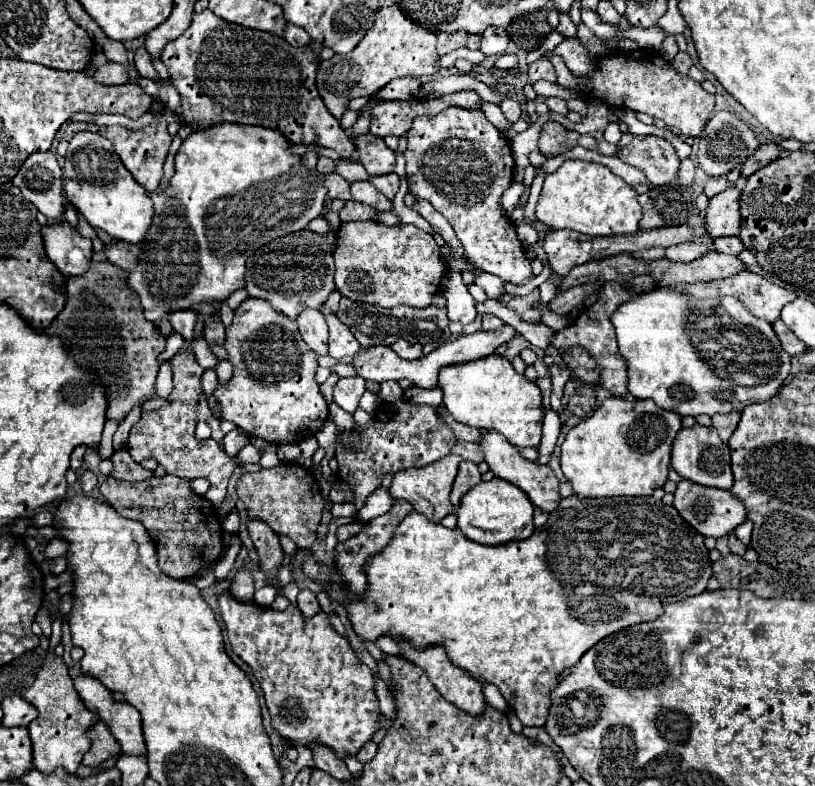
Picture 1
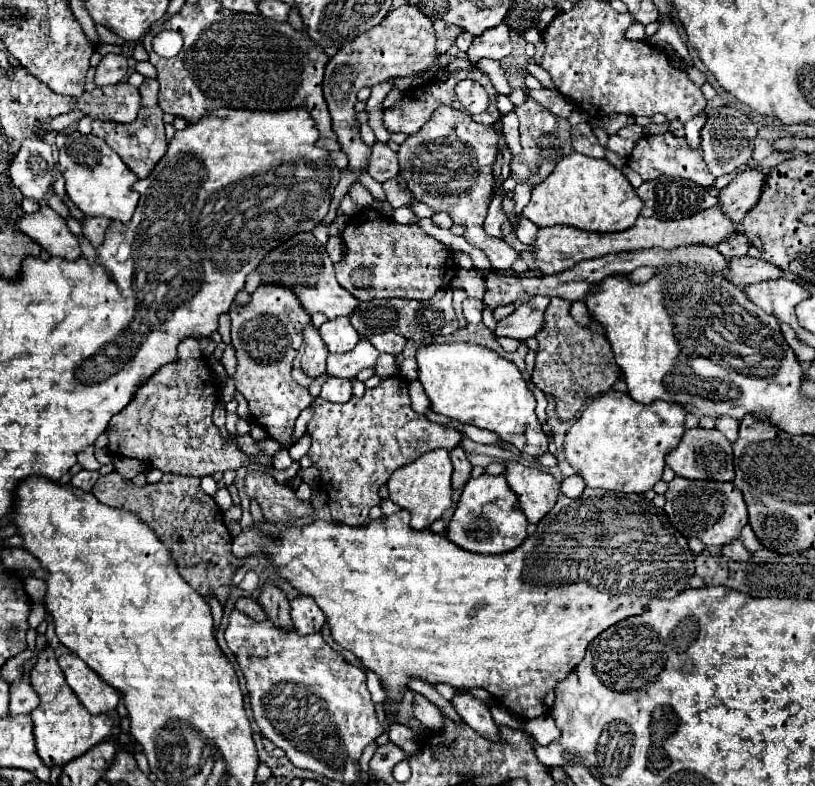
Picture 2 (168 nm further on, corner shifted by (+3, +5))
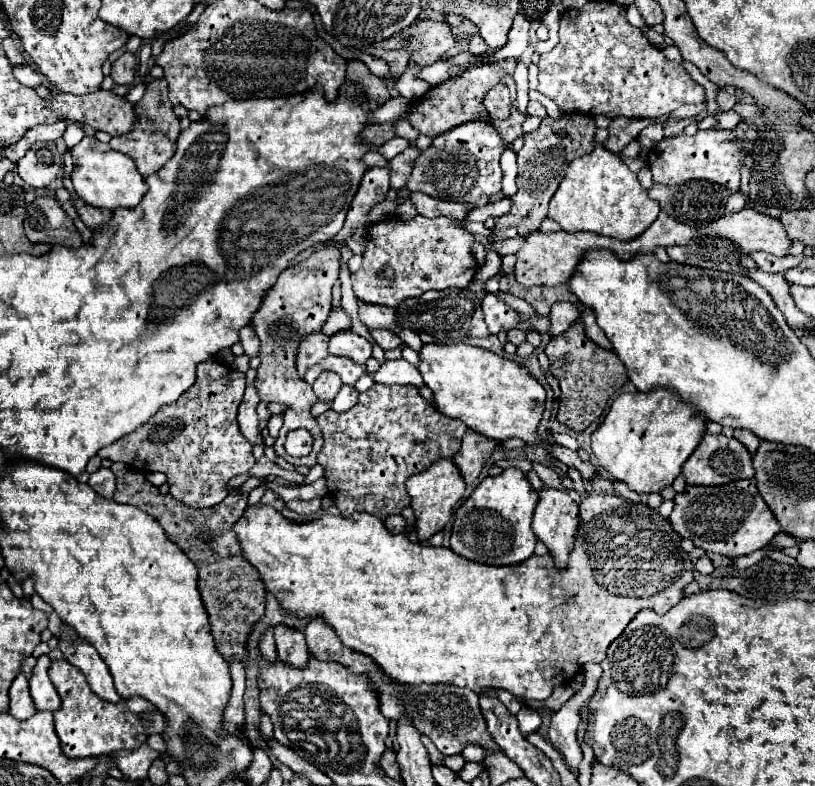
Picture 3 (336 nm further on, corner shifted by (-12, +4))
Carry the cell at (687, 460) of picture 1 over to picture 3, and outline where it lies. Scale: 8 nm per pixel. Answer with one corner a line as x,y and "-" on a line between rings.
704,434
698,448
684,462
682,474
692,486
720,486
742,478
754,478
752,456
736,438
726,438
724,434

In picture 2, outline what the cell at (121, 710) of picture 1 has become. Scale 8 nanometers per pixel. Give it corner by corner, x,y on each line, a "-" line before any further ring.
61,655
59,665
67,677
69,687
79,697
83,707
91,715
101,715
117,709
119,695
113,687
109,687
93,669
89,669
75,655

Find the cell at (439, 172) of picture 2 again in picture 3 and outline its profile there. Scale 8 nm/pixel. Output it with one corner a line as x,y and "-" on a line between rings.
466,122
464,126
434,138
432,146
416,160
406,188
410,192
424,192
438,200
476,202
476,206
488,204
488,196
502,190
502,170
498,160
506,150
500,136
494,132
496,130
492,130
486,122

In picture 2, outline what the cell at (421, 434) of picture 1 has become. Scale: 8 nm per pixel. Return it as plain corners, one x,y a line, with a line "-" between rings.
381,379
375,389
367,389
361,399
351,397
347,403
329,403
321,397
313,403
315,415
307,425
313,445
309,457
321,469
321,487
329,495
333,521
345,525
363,525
369,509
379,505
379,487
387,483
391,473
423,453
433,449
453,449
461,441
461,433
429,421
411,409
407,379

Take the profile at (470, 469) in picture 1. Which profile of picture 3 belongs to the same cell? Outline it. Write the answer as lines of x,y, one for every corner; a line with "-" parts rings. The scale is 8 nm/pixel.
468,430
464,434
462,448
452,458
452,462
458,466
458,470
460,470
466,484
472,484
478,478
478,474
482,472
486,460
492,456
496,446
498,446
496,440
492,440
484,434
478,434
474,430

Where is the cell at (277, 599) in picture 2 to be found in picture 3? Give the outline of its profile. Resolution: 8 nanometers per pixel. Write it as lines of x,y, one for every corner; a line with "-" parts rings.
276,626
274,636
276,636
278,660
294,668
306,668
308,648
304,642
304,634
298,630
290,630
286,626

